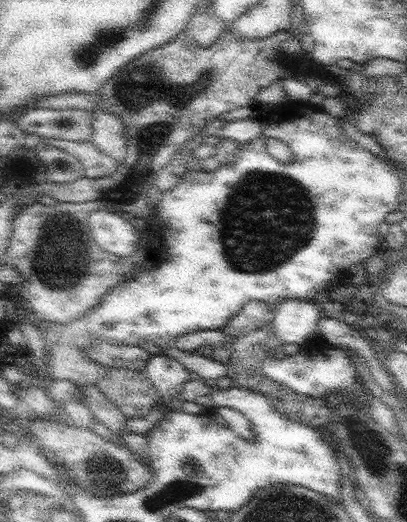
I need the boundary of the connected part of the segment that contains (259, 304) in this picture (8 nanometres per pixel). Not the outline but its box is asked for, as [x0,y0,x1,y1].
[220,300,275,340]

